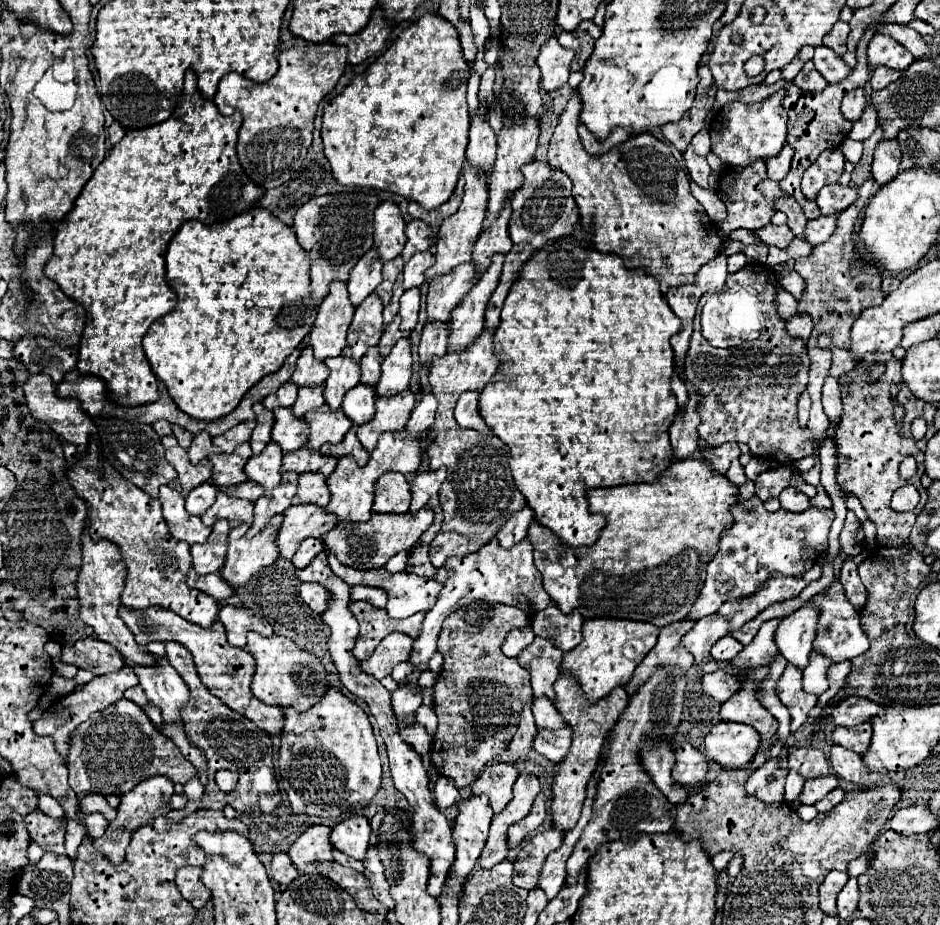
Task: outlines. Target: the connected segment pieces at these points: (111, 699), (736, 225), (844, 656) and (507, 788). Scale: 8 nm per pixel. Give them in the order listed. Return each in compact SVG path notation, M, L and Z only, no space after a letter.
M126 665L122 671L118 671L118 673L108 673L108 675L96 677L96 679L92 679L90 683L86 683L82 691L74 691L74 693L66 695L64 699L56 701L48 711L44 711L42 717L40 717L38 721L34 721L34 731L36 731L38 735L48 735L48 737L52 737L52 739L54 739L54 745L56 745L56 751L58 751L62 757L66 757L66 755L68 755L68 741L70 741L72 731L74 731L80 723L84 723L92 713L102 711L102 709L106 709L108 705L112 705L112 703L116 703L118 699L122 699L126 687L134 687L134 685L138 685L138 679L136 679L134 669L128 667L128 665Z
M762 159L752 161L748 167L724 167L722 175L720 175L720 185L716 189L716 195L720 197L720 201L724 201L726 205L726 219L716 223L716 233L720 235L720 239L728 239L728 235L736 229L760 229L764 225L770 223L770 217L774 215L772 205L776 203L778 197L782 197L784 193L780 191L778 183L766 177L766 165Z
M834 583L826 593L820 593L812 599L820 607L820 619L818 619L818 635L814 641L814 649L830 657L834 663L840 661L850 661L862 653L868 651L870 641L860 629L860 615L852 607L852 603L846 599L844 589L840 583Z
M496 761L490 763L484 769L484 773L480 773L480 777L476 779L476 783L472 783L470 789L474 795L486 793L490 797L490 807L494 809L494 813L500 813L512 799L512 785L516 779L518 779L516 765Z

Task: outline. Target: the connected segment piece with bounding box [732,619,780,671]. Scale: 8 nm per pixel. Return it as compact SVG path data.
M772 619L772 621L762 623L762 627L756 633L756 637L752 639L752 643L746 645L732 659L732 667L740 669L740 671L748 671L752 667L762 667L762 665L770 663L772 657L778 653L776 643L774 643L774 631L776 631L778 623L780 623L780 619Z

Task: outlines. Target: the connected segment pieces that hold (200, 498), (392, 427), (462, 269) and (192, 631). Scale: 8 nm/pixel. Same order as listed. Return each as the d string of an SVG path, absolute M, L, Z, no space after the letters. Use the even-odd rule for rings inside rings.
M206 481L204 485L192 489L188 493L188 497L186 497L186 511L190 515L198 515L200 517L214 503L216 493L218 493L218 489L214 487L212 481Z
M410 389L396 395L396 399L376 399L376 417L370 423L358 427L358 439L364 445L364 449L372 451L376 447L378 435L386 431L394 433L406 427L414 405L416 397Z
M472 261L454 267L450 273L440 275L440 279L434 279L428 289L428 319L448 321L456 303L460 303L460 299L474 287L476 281L478 279L476 271L472 271Z
M122 605L118 615L128 625L128 629L134 633L138 645L148 645L152 641L162 641L162 643L176 641L182 647L186 647L194 657L194 665L196 665L196 671L198 671L202 683L208 687L208 691L214 697L218 697L224 705L228 705L236 713L244 715L246 719L254 721L262 731L266 731L270 735L280 735L282 733L284 715L280 713L280 707L264 705L250 691L252 677L254 677L254 667L256 667L254 657L246 649L232 647L226 641L224 625L218 619L212 623L212 627L204 629L200 625L192 625L192 623L184 621L176 613L172 613L168 609L162 609L162 607L146 607L146 609L140 609L140 611L130 611Z

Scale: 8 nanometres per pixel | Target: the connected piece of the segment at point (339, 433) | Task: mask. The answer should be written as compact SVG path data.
M326 405L320 411L308 411L304 419L310 425L310 437L306 447L320 449L322 443L340 443L346 431L352 427L352 421L344 415L344 411L330 411Z

